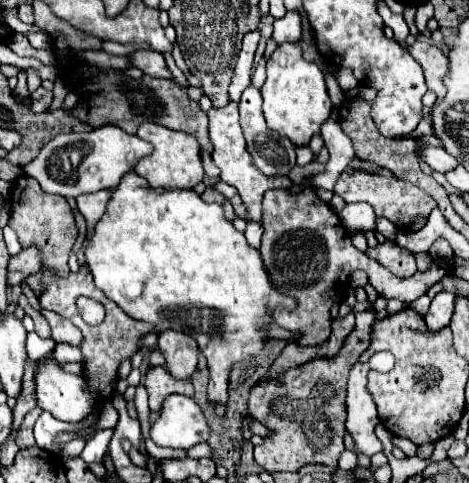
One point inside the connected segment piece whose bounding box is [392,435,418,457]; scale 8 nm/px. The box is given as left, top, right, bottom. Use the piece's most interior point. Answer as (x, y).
(408, 447)

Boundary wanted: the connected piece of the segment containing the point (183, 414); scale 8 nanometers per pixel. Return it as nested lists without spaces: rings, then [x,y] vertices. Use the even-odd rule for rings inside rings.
[[[172,394],[164,400],[148,436],[156,446],[178,450],[204,442],[208,438],[208,426],[194,398]]]

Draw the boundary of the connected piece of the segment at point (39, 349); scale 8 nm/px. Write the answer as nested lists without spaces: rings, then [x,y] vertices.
[[[28,332],[28,338],[26,338],[26,352],[28,352],[30,360],[44,358],[54,346],[56,346],[54,340],[44,340],[44,338],[40,338],[36,332]]]

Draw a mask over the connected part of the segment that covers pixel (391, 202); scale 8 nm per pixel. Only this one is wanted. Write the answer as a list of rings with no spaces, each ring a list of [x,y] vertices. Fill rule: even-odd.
[[[346,168],[342,172],[334,192],[340,194],[346,202],[368,202],[378,218],[388,218],[400,230],[410,230],[416,218],[428,218],[430,212],[436,208],[434,198],[424,194],[424,190],[420,190],[412,182],[404,182],[398,178],[384,178],[378,174],[368,174],[352,168]]]

